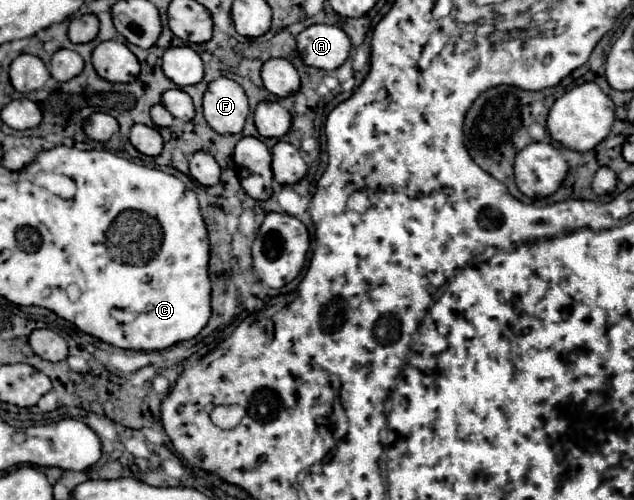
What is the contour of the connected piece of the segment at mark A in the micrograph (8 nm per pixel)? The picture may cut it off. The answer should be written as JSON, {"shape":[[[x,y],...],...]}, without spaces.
{"shape":[[[310,25],[296,37],[296,41],[302,61],[326,71],[340,67],[350,53],[348,35],[336,25]]]}

